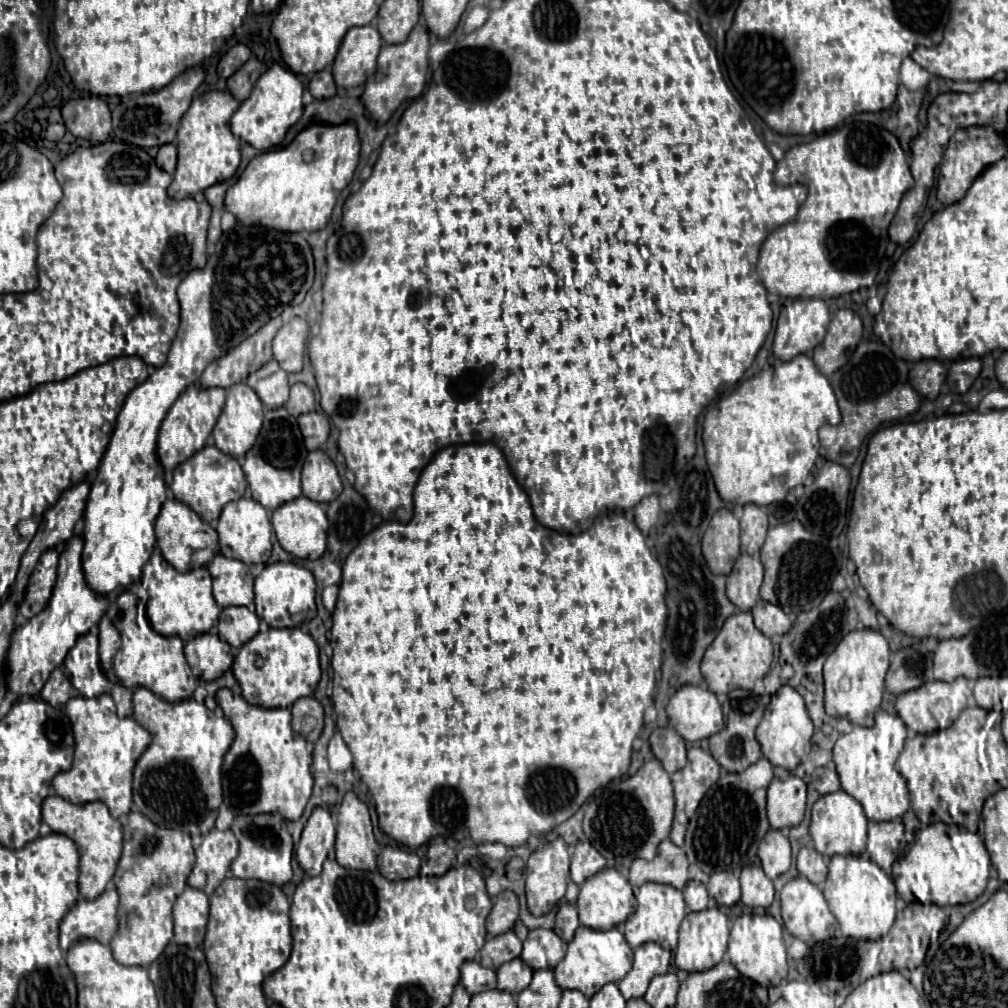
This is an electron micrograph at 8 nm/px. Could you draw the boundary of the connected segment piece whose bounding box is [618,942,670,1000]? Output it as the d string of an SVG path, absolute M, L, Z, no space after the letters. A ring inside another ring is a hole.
M646 942L634 950L634 966L624 980L618 982L618 988L626 1000L642 998L648 990L648 984L654 976L666 974L670 964L670 952L658 946L656 942Z

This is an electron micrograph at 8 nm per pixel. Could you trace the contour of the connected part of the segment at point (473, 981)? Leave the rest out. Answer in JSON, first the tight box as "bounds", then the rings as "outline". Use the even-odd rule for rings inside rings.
{"bounds":[460,960,496,996],"outline":[[[470,960],[470,962],[464,962],[460,968],[460,982],[472,996],[472,994],[496,988],[496,972]]]}

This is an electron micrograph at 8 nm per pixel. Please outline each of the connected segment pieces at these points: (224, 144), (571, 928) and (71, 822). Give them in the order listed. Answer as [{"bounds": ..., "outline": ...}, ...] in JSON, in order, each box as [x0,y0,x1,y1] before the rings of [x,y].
[{"bounds":[168,90,241,200],"outline":[[[212,90],[192,100],[178,130],[178,166],[168,186],[168,196],[182,200],[200,190],[214,186],[220,180],[234,176],[241,161],[241,141],[230,132],[230,118],[238,110],[238,102],[230,92]]]},{"bounds":[554,904,580,942],"outline":[[[562,904],[558,914],[556,914],[556,926],[554,926],[554,932],[564,940],[564,942],[570,942],[574,938],[574,932],[576,928],[580,926],[578,922],[578,912],[572,904]]]},{"bounds":[42,796,122,898],"outline":[[[46,796],[42,802],[42,822],[46,822],[54,832],[72,838],[80,852],[80,876],[78,888],[82,898],[96,898],[104,892],[106,884],[112,880],[114,870],[122,852],[122,824],[114,820],[102,802],[72,804],[60,796]]]}]

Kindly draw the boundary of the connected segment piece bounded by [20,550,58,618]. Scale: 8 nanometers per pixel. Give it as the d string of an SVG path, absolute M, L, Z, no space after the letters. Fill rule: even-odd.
M48 550L40 556L40 560L30 576L30 586L26 590L24 602L20 606L20 612L26 618L36 616L48 604L54 582L56 582L56 566L58 566L58 554L54 550Z

